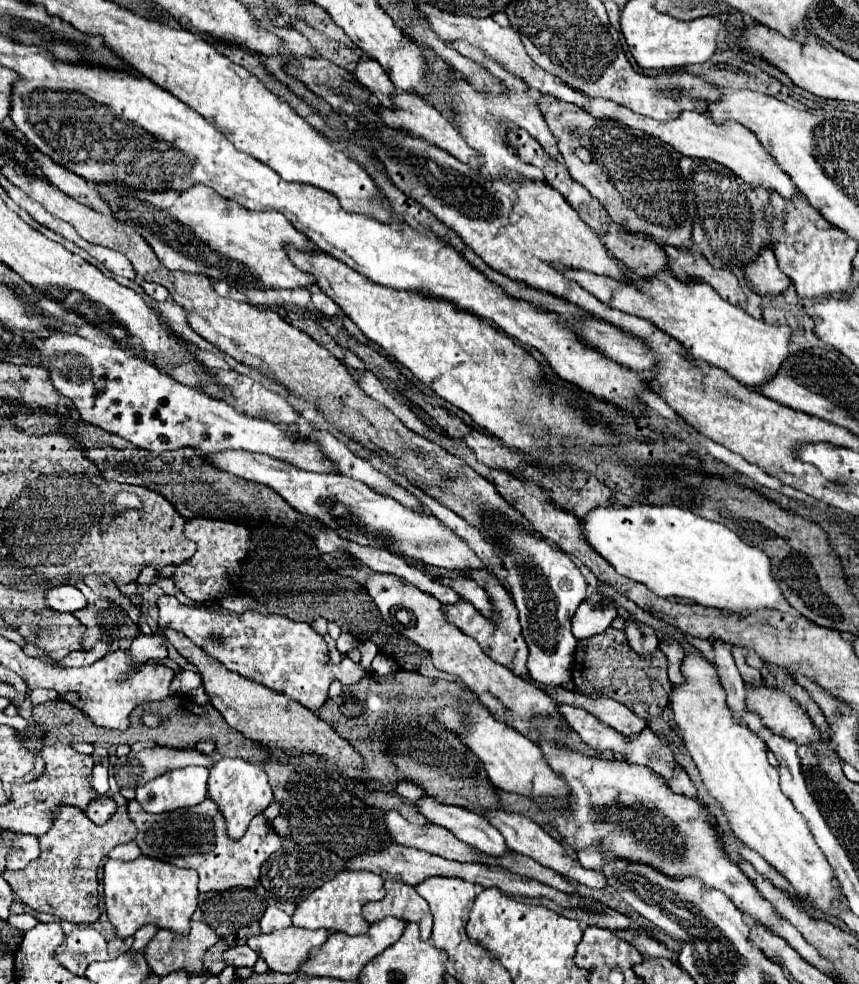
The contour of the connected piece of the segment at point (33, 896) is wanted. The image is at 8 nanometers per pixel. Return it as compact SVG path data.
M61 805L53 813L51 831L39 837L41 853L25 869L17 873L5 871L3 877L9 881L17 897L39 913L55 915L71 925L93 925L101 917L99 891L97 891L97 869L99 861L117 845L135 839L137 827L129 819L127 805L119 805L111 815L109 823L95 825L89 821L81 809Z

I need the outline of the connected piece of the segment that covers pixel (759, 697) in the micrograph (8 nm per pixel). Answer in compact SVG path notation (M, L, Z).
M747 685L747 709L761 715L775 733L795 739L799 745L819 745L819 731L813 727L807 711L787 693L777 689L755 689Z

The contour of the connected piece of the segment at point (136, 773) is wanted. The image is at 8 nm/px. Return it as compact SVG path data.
M151 747L141 751L131 751L125 757L119 757L115 761L115 779L119 783L119 793L131 801L135 799L135 789L141 783L147 783L149 779L155 779L163 775L165 771L187 767L187 765L203 765L211 767L213 761L205 755L201 755L195 749L173 749L173 747Z

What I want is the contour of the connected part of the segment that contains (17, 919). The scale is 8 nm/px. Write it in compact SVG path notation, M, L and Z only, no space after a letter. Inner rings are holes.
M29 914L12 915L8 920L9 924L19 930L28 931L37 923L35 917L31 917Z

